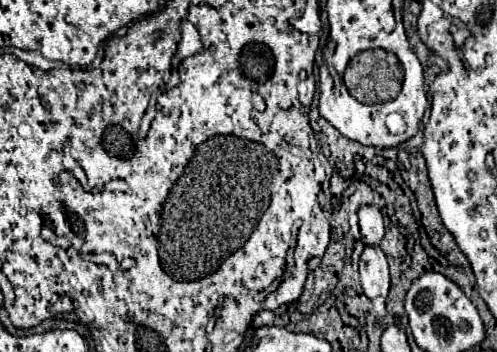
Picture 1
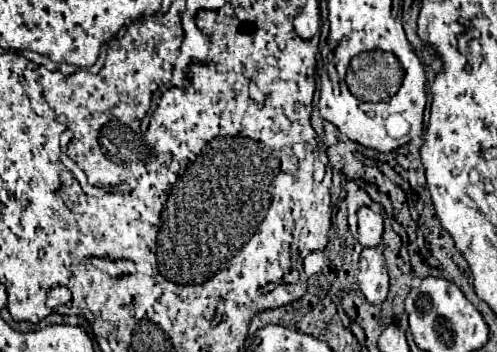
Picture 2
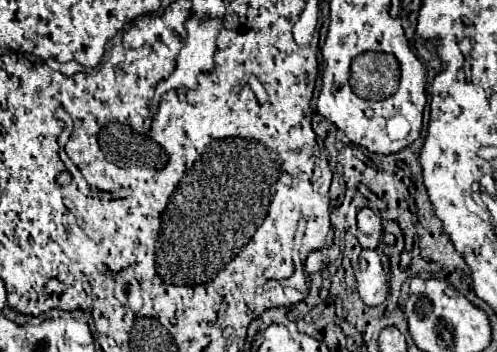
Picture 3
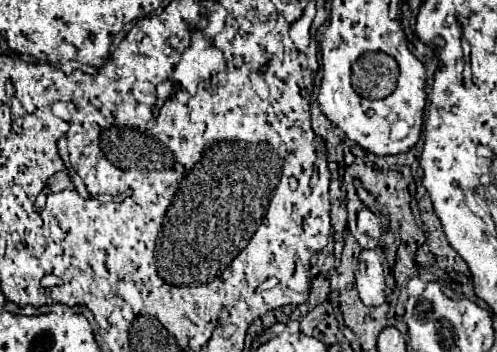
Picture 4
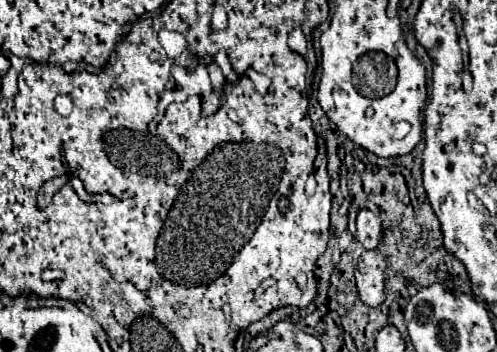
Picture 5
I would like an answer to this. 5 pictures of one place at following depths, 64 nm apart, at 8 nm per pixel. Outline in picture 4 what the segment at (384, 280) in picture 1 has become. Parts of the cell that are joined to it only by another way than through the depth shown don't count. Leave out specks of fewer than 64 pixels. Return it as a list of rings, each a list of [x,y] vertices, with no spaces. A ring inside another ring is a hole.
[[[362,250],[358,272],[356,272],[356,288],[360,300],[366,306],[380,306],[386,300],[384,292],[384,268],[382,258],[376,250]]]

